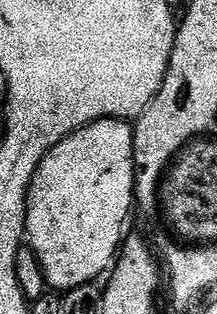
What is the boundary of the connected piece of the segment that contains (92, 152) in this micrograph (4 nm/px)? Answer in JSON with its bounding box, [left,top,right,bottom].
[25,120,135,294]

